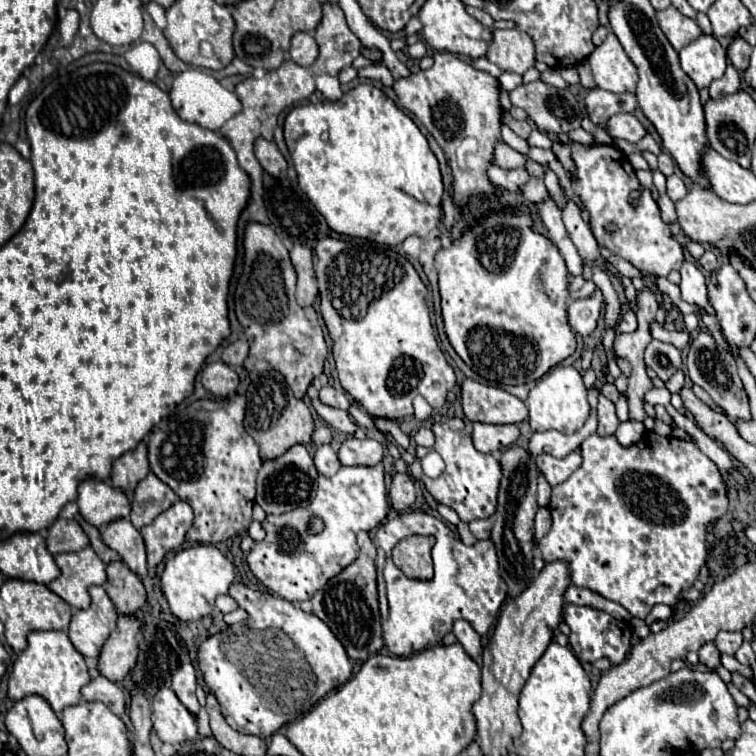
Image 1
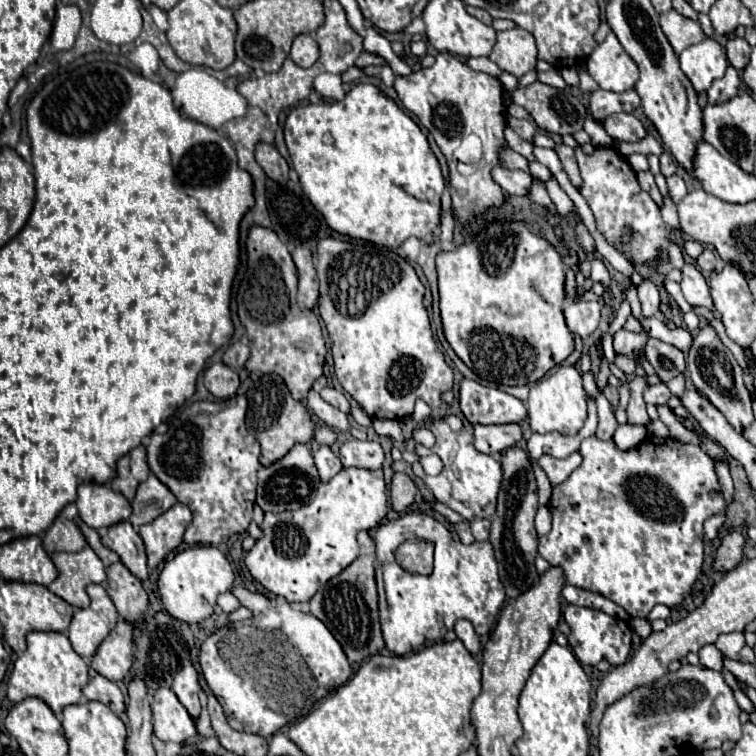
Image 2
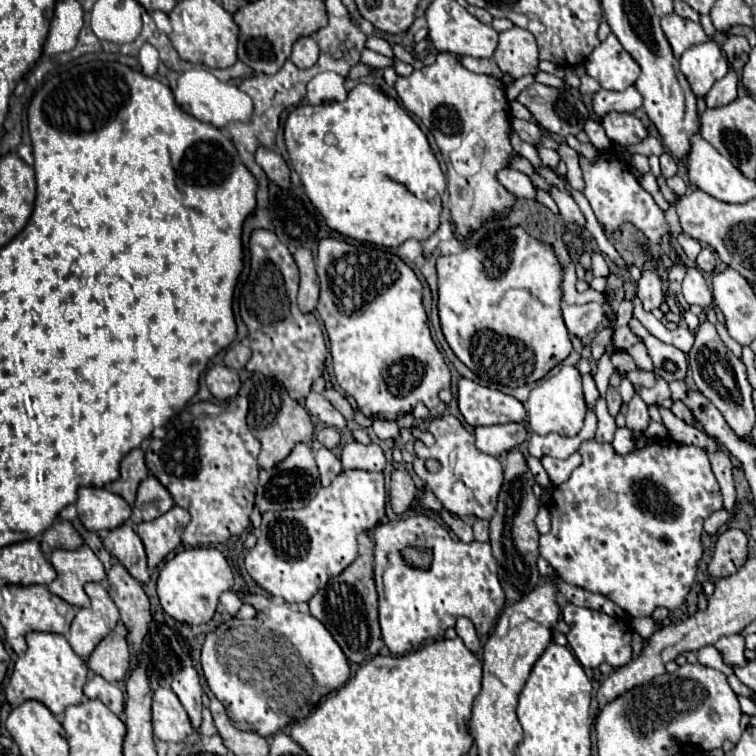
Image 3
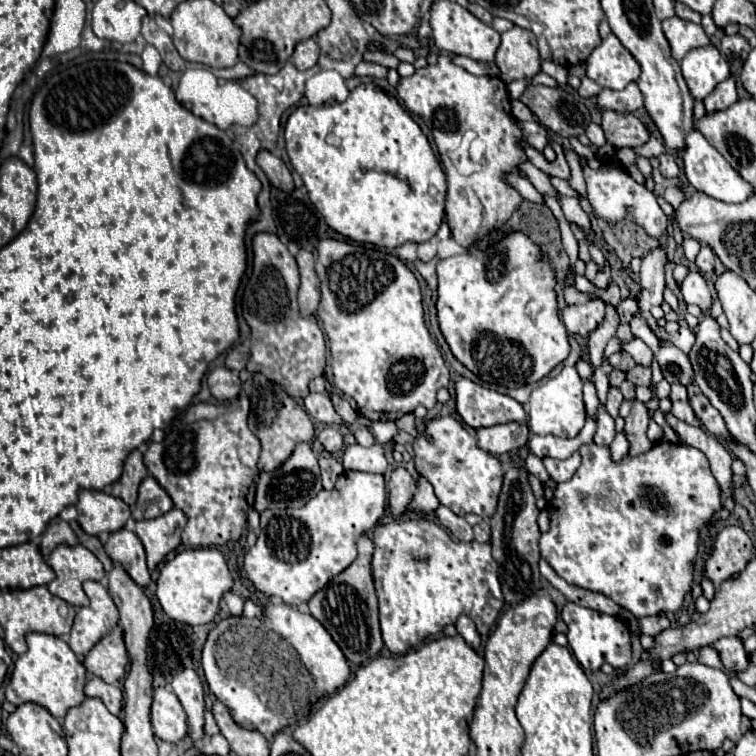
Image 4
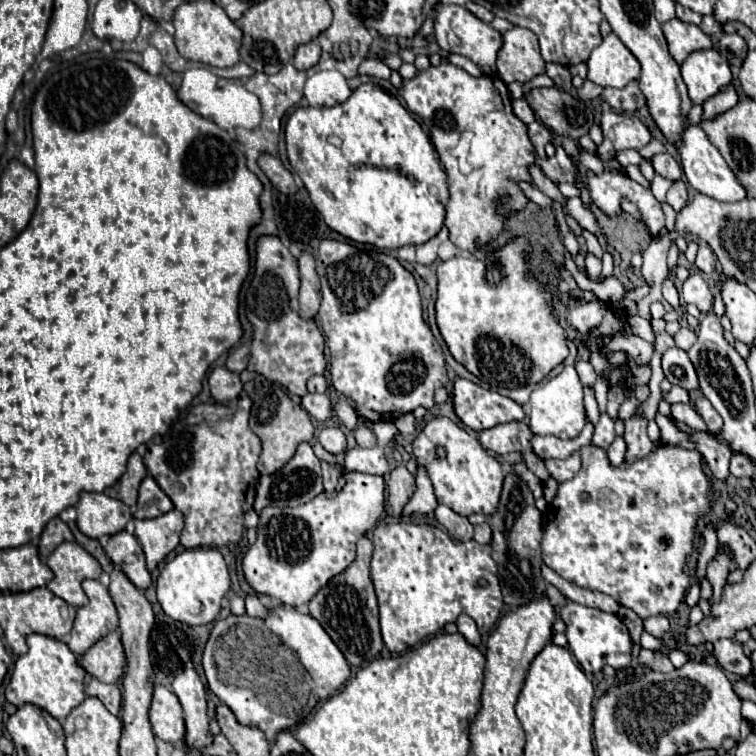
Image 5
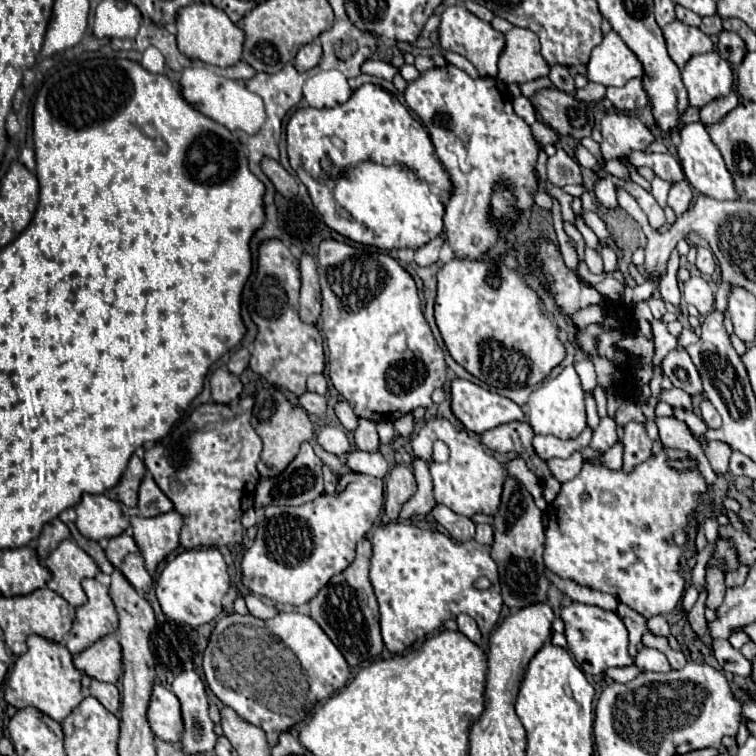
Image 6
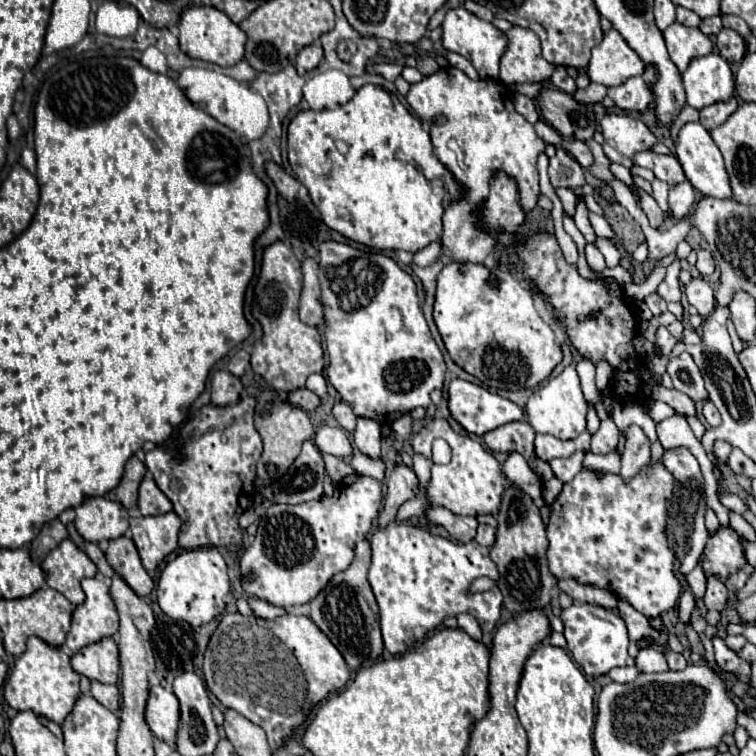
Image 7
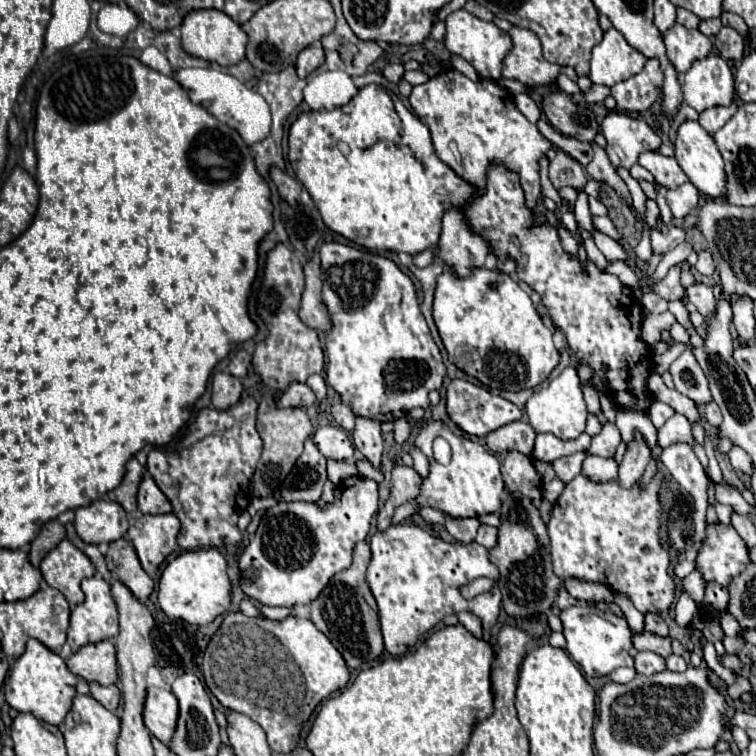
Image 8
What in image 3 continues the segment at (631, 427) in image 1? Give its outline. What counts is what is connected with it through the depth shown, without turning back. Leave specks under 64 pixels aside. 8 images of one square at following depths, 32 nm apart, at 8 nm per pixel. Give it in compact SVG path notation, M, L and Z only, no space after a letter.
M622 426L622 428L616 430L614 440L612 440L612 446L614 446L614 450L618 450L618 454L628 454L642 436L644 436L642 432L630 430L628 426Z

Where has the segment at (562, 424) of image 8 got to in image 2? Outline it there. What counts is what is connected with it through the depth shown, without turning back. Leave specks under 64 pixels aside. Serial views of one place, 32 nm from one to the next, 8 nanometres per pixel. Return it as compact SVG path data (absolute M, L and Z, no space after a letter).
M560 366L554 374L544 376L536 382L536 386L530 390L530 396L526 400L528 408L528 422L532 432L560 432L560 434L576 434L588 416L586 408L586 392L582 388L582 376L574 366Z

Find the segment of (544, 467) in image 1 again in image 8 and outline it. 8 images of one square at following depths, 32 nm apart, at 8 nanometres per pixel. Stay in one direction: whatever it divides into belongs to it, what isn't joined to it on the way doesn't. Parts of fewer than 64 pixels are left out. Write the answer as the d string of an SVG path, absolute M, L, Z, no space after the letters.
M576 452L576 454L572 454L572 456L554 460L554 462L552 462L552 468L554 468L556 476L558 476L564 484L568 484L574 476L580 474L584 458L586 458L586 452Z

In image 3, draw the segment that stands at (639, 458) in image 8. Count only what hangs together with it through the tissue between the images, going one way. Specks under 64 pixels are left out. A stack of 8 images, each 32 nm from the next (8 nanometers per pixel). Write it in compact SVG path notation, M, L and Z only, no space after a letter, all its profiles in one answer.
M634 384L634 396L628 402L628 412L626 412L626 426L634 428L634 430L646 430L650 416L648 416L644 400L638 396L638 390L640 390L640 386Z

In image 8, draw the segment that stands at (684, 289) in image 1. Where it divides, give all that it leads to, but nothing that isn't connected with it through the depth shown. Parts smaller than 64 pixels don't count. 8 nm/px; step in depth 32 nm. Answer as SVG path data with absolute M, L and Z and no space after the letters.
M696 282L692 286L686 288L686 298L688 302L692 302L696 306L696 310L704 316L704 318L710 318L710 314L714 314L716 310L716 298L714 298L714 292L708 284L704 282Z

